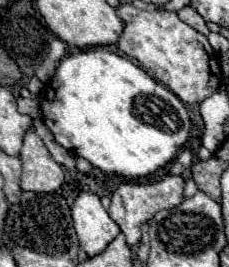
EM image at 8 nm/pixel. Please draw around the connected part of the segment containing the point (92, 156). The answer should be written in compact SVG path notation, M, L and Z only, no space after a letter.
M101 48L83 50L79 54L69 54L59 60L55 76L45 86L41 98L41 112L43 122L51 130L57 144L67 148L75 156L89 160L95 168L125 178L143 178L165 166L169 160L175 158L175 154L181 152L181 148L189 140L191 130L189 114L183 102L171 90L155 82L129 58Z

